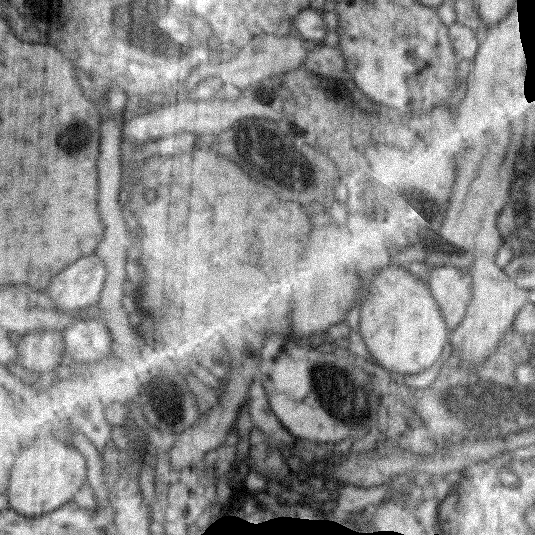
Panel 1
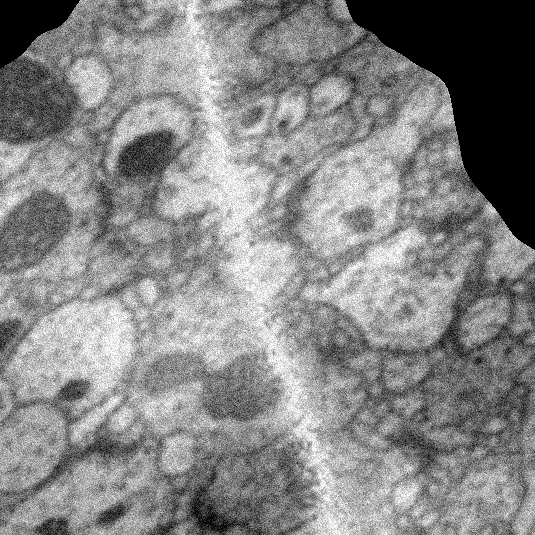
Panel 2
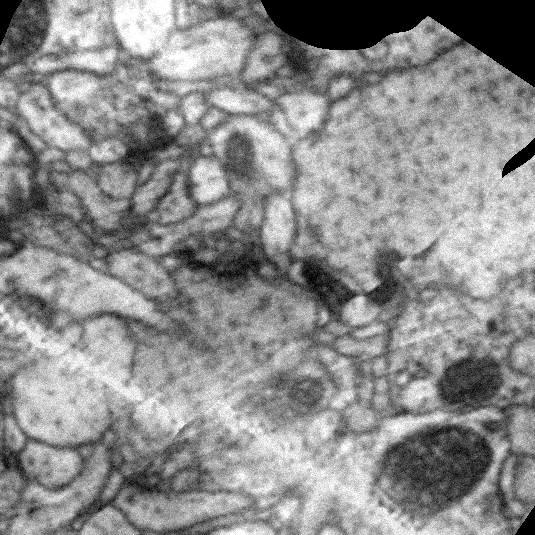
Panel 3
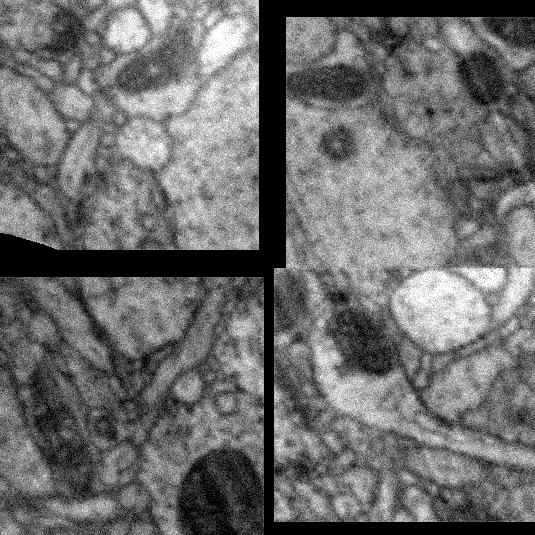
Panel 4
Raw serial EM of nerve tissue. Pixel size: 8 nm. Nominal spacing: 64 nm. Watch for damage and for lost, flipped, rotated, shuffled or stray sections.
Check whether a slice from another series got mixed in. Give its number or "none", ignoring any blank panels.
2

